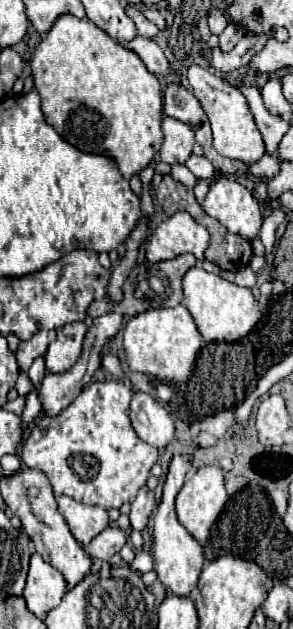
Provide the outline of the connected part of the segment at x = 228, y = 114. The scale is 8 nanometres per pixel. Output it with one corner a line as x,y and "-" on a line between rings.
189,65
187,69
187,81
197,97
197,101
201,103
209,123
211,123
211,133
213,133
213,147
229,159
239,159
243,163
255,163
263,157
265,153
265,145
263,145
263,137
253,121
253,115
249,111
247,99
239,93
239,89
235,89
231,83
223,81
219,75
209,73
207,69
203,69
201,65

